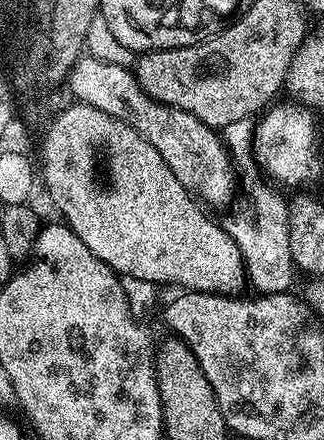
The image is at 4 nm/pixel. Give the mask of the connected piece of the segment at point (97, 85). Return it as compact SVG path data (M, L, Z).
M83 57L70 70L69 87L77 102L100 109L108 113L108 117L116 117L136 129L136 133L140 133L140 137L147 139L152 149L164 157L168 169L176 173L176 181L180 181L180 185L184 185L184 189L203 204L211 203L214 207L222 207L233 197L236 167L231 162L221 134L192 117L192 113L184 113L148 97L140 89L129 66L121 67L106 59Z

